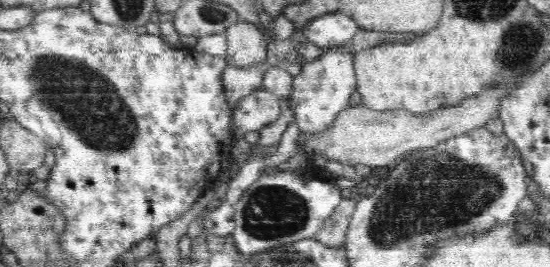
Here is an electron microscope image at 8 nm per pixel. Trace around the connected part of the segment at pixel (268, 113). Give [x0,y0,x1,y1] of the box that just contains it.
[232,89,282,140]

